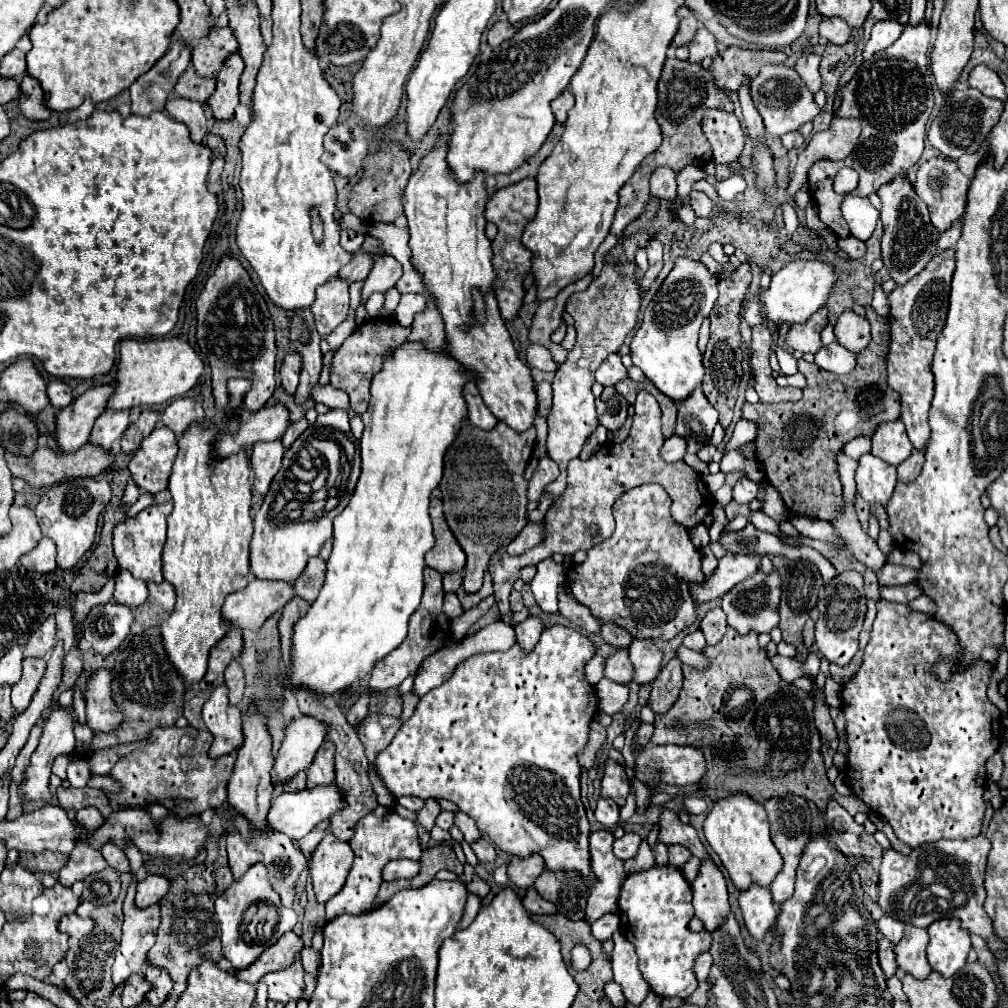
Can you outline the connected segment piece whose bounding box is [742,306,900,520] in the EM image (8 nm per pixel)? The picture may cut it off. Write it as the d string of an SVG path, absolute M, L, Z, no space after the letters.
M872 306L866 308L866 318L872 328L872 340L866 350L858 352L858 364L852 374L838 376L798 360L800 372L808 384L798 402L788 404L744 404L742 418L758 424L758 460L764 464L766 480L780 492L788 512L834 520L842 504L842 484L836 470L836 452L856 436L872 436L880 422L898 420L900 394L886 382L886 354L888 354L888 320L878 316Z

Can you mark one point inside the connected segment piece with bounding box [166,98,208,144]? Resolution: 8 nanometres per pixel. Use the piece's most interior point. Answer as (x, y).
(191, 113)

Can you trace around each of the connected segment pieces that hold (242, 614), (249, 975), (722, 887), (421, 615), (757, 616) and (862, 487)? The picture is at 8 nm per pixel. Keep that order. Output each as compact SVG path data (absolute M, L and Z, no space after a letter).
M250 580L240 592L228 594L222 606L222 618L238 628L258 630L268 616L294 598L294 586L288 582Z
M288 932L276 944L268 946L268 950L264 950L264 954L260 954L260 958L252 962L252 966L246 966L244 970L234 970L234 976L238 976L248 984L256 984L264 974L290 966L294 962L296 952L302 948L304 944L300 936L296 936L294 932Z
M708 856L702 860L698 878L692 882L694 892L694 910L696 916L704 922L708 932L716 930L716 926L724 924L724 918L730 914L728 904L728 890L722 872L716 868L714 860Z
M424 568L424 594L422 594L422 602L420 602L418 610L410 618L408 636L400 648L396 648L396 650L392 650L392 654L388 654L388 658L382 658L380 662L376 662L376 666L372 668L370 688L388 690L392 686L400 686L406 676L416 674L416 670L424 662L424 658L428 658L430 654L438 652L444 646L444 642L450 636L450 620L442 610L442 600L444 600L442 574L432 568Z
M762 570L736 584L728 594L722 596L722 610L728 616L728 626L732 626L734 630L738 630L740 634L748 634L750 630L762 634L762 632L770 632L774 626L778 626L778 602L780 602L780 576L776 572L772 574L764 574Z
M862 454L856 468L856 490L858 494L872 504L886 504L896 486L896 468L888 462Z

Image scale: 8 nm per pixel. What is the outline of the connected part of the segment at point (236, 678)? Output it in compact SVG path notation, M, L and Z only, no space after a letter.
M236 660L230 662L228 668L226 668L226 686L230 690L230 694L228 694L230 700L234 704L240 704L242 692L244 692L244 672L242 672L242 668Z

